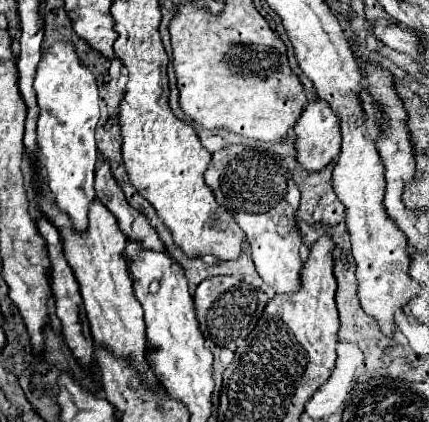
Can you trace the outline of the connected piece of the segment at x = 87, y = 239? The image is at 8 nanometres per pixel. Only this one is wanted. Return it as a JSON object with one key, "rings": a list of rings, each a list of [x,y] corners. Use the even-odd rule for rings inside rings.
{"rings":[[[37,161],[35,169],[31,169],[29,185],[33,191],[33,203],[35,203],[37,211],[41,215],[45,215],[61,233],[63,253],[79,281],[95,343],[107,347],[109,351],[113,351],[119,357],[129,357],[131,363],[135,365],[135,369],[139,373],[143,373],[143,381],[149,387],[159,391],[159,379],[155,377],[151,367],[147,367],[147,361],[143,359],[143,351],[145,351],[143,309],[133,295],[133,283],[129,279],[127,261],[121,255],[121,251],[125,249],[127,237],[119,231],[115,215],[99,199],[95,199],[89,207],[87,231],[75,231],[75,227],[71,225],[73,221],[63,213],[63,209],[59,211],[59,207],[53,203],[53,199],[47,197],[47,189],[43,189],[45,181],[41,175],[41,161]]]}

